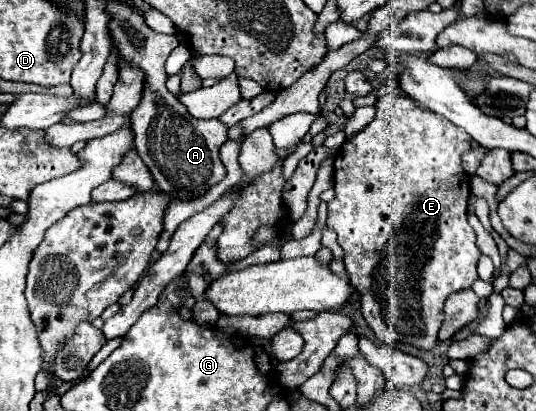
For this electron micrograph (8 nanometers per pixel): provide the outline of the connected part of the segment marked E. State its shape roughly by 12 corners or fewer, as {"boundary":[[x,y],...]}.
{"boundary":[[383,95],[327,227],[367,325],[433,349],[479,279],[471,137]]}

